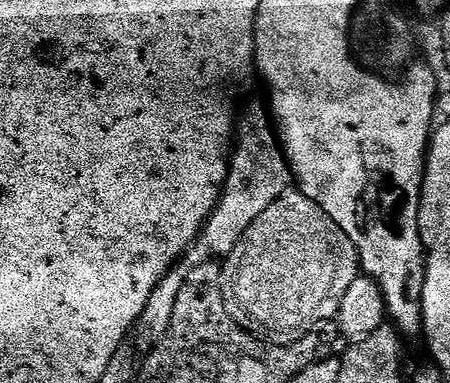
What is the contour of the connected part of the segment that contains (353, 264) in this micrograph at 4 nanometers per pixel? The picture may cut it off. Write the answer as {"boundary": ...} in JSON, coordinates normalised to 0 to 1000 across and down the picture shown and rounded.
{"boundary":[[[644,493],[602,535],[593,535],[593,546],[584,546],[584,556],[576,556],[576,567],[567,567],[567,577],[558,577],[549,608],[540,608],[540,619],[527,632],[522,650],[498,679],[487,747],[504,817],[518,836],[538,849],[573,843],[591,864],[591,869],[587,867],[591,877],[618,875],[624,883],[618,888],[642,890],[653,880],[684,877],[693,867],[687,864],[693,854],[704,854],[711,843],[727,841],[729,833],[747,836],[756,812],[756,789],[771,768],[771,755],[780,755],[780,734],[789,734],[800,715],[804,715],[802,666],[789,650],[789,629],[780,629],[780,619],[771,619],[771,608],[762,608],[762,598],[753,587],[744,587],[744,577],[736,577],[736,567],[727,567],[727,556],[718,556],[718,546],[709,546],[709,535],[700,535],[700,525],[684,520],[667,493]]]}

